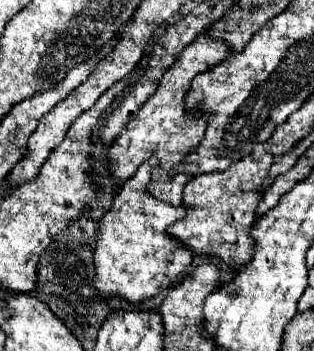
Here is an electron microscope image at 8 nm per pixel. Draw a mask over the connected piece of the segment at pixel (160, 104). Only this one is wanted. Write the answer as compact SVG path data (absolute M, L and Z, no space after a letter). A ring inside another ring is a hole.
M205 33L195 37L183 49L179 59L169 67L169 71L159 81L157 91L145 101L145 105L135 115L135 119L127 123L125 131L113 141L113 145L109 149L109 159L113 161L111 171L119 179L119 183L133 177L137 167L141 163L145 163L151 153L157 153L159 167L153 171L153 177L151 177L151 183L149 183L149 193L153 197L161 199L161 201L167 201L167 203L175 205L175 207L181 203L183 189L185 189L187 181L191 181L191 175L177 173L177 177L169 177L169 173L181 161L185 161L185 157L189 153L193 153L195 147L205 139L205 129L207 129L207 123L209 123L207 115L199 115L199 111L185 109L185 97L189 93L189 81L197 73L201 73L201 71L209 69L211 65L219 63L221 57L225 57L229 51L231 49L229 49L227 41L213 39L213 37L205 35Z

